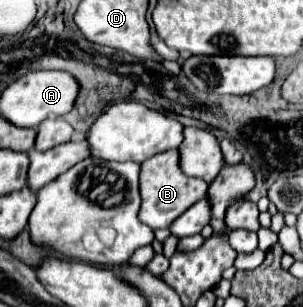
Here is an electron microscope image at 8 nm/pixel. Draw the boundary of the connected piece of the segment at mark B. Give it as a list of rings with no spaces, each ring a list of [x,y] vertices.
[[[167,150],[151,156],[141,164],[139,172],[139,194],[141,194],[141,210],[139,220],[147,226],[155,228],[169,228],[169,224],[181,216],[189,206],[193,206],[197,200],[205,198],[207,194],[207,182],[201,178],[189,178],[179,168],[179,152]]]

